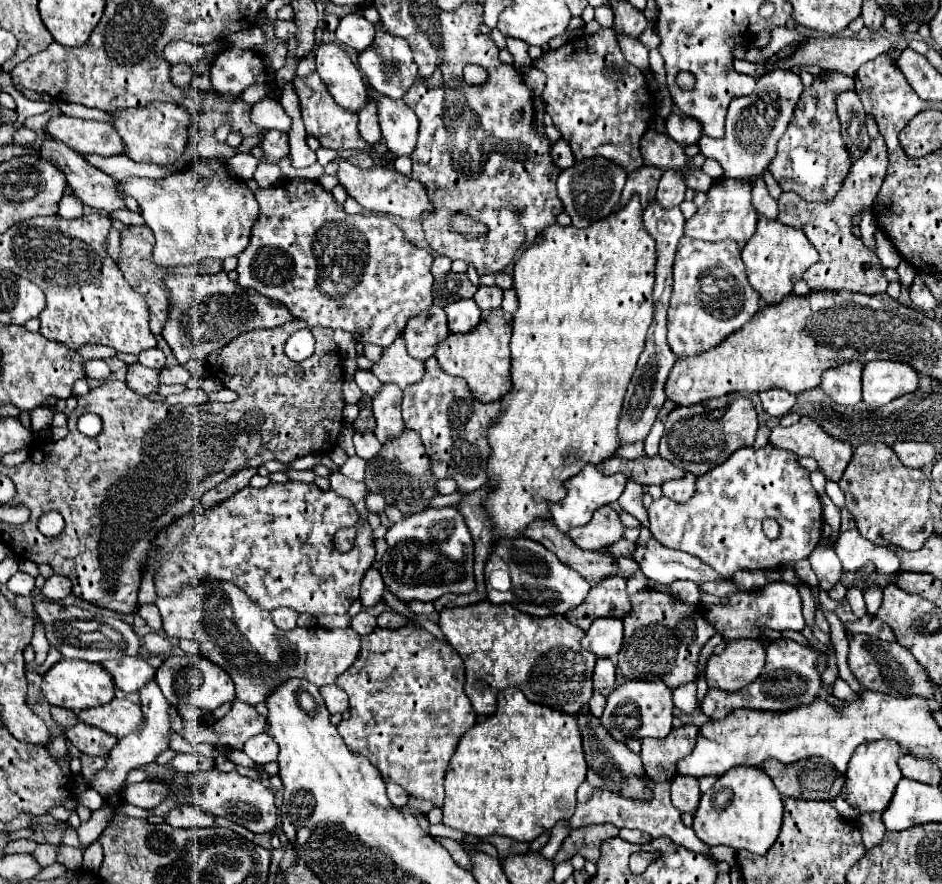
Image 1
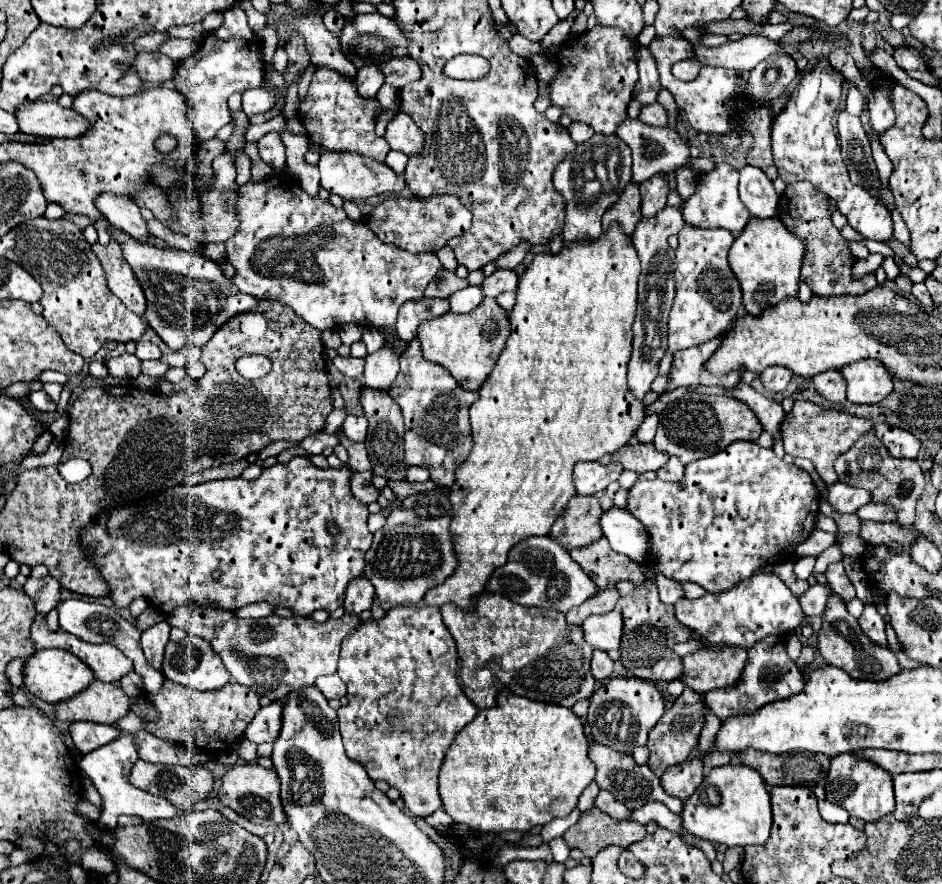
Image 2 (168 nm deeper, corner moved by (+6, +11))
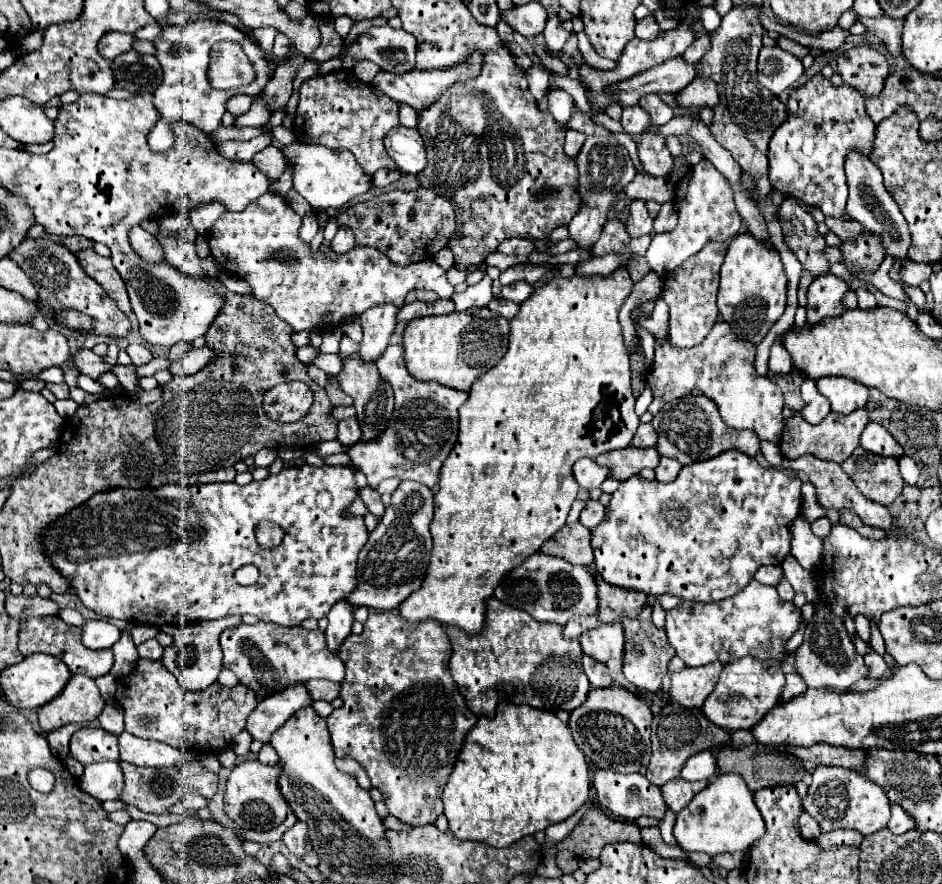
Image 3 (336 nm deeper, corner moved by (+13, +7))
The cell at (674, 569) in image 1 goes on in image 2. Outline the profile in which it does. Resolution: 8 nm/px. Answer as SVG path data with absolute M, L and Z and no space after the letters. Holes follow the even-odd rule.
M613 506L603 512L599 524L603 536L609 540L615 552L643 564L647 558L647 532L639 526L639 520L635 520L627 510Z

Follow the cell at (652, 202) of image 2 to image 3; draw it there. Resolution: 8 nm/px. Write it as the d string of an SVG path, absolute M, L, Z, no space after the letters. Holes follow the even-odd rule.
M632 200L630 202L628 218L626 218L626 230L632 238L650 234L654 230L654 220L650 218L644 200Z

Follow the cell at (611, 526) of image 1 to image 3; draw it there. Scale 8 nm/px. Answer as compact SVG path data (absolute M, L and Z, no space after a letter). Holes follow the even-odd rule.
M580 522L566 524L540 548L544 554L560 556L568 560L570 564L580 564L580 566L590 566L592 564L592 534L588 528L584 528Z

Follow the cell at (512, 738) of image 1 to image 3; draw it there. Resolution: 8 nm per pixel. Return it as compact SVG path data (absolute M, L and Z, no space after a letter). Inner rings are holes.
M500 704L500 708L496 710L496 716L494 718L486 718L486 716L478 718L478 722L472 728L472 732L468 732L468 736L464 738L464 748L460 748L460 756L456 758L456 764L454 764L454 768L450 772L450 778L448 778L448 784L444 786L444 792L442 792L444 816L448 818L450 832L456 838L460 838L460 840L478 840L478 842L484 842L484 844L494 846L494 848L506 848L512 842L520 840L520 836L536 834L540 830L546 830L550 824L556 824L556 822L566 820L568 816L572 816L588 800L590 800L590 772L588 772L588 762L586 762L586 756L576 746L576 742L572 740L570 728L554 712L540 712L538 708L532 708L528 704Z

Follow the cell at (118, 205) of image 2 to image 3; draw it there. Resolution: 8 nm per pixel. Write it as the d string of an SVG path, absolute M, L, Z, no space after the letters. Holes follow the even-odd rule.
M132 226L130 232L130 244L132 248L146 260L146 262L160 262L164 260L164 252L162 252L162 246L158 244L158 240L148 234L146 230L142 230L140 226Z

